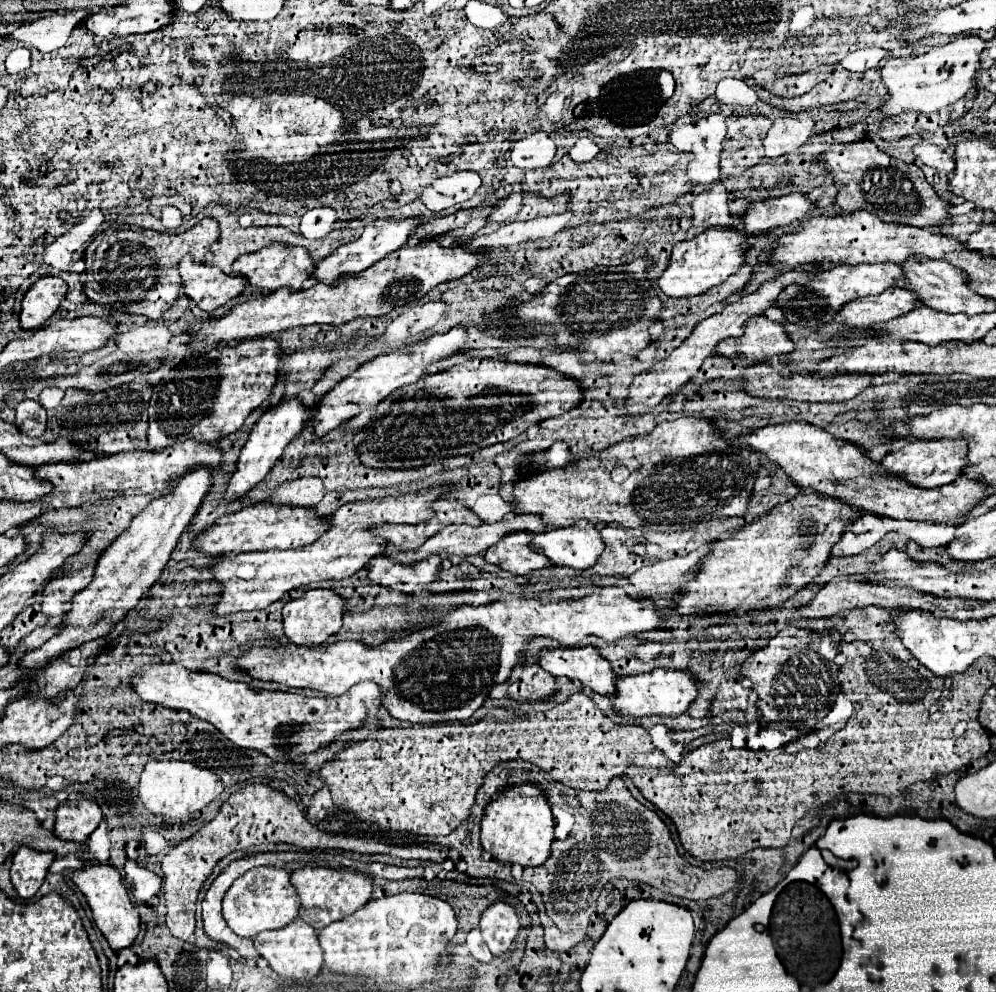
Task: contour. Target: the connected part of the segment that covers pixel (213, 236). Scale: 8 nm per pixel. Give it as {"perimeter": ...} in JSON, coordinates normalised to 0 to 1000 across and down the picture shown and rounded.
{"perimeter":[[[205,220],[183,236],[108,230],[98,236],[84,252],[84,296],[88,298],[88,302],[104,310],[108,308],[110,313],[143,317],[159,323],[163,315],[167,315],[183,294],[183,282],[179,276],[179,264],[183,262],[183,258],[193,256],[193,262],[203,264],[205,256],[219,242],[219,236],[221,232],[215,220]]]}

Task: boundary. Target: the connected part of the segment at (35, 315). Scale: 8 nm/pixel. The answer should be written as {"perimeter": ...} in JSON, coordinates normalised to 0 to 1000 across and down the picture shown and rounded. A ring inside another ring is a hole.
{"perimeter":[[[44,278],[36,282],[24,296],[20,313],[20,329],[24,333],[42,331],[44,325],[58,313],[60,302],[66,298],[66,284],[58,278]]]}

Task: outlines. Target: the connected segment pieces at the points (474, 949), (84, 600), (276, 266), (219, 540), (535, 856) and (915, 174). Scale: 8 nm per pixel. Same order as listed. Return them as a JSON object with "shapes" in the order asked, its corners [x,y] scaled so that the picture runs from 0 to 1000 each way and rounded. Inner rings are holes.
{"shapes":[[[[476,935],[476,938],[470,940],[468,954],[478,968],[482,968],[482,970],[492,970],[494,968],[494,962],[492,962],[492,958],[490,958],[484,942],[482,942],[482,935]]],[[[199,472],[189,476],[169,500],[153,504],[149,512],[143,514],[131,526],[129,534],[122,536],[112,546],[112,550],[108,550],[106,556],[100,560],[94,585],[74,601],[74,609],[66,621],[64,635],[54,643],[50,643],[40,653],[28,655],[22,663],[20,673],[26,677],[40,675],[42,671],[46,671],[46,667],[50,667],[50,663],[106,639],[110,635],[110,627],[118,629],[127,621],[127,617],[139,609],[145,597],[149,597],[149,593],[161,583],[161,577],[171,565],[171,558],[177,552],[183,536],[199,516],[199,510],[211,490],[213,490],[211,474]],[[106,619],[110,619],[110,627],[106,627]]],[[[269,248],[267,252],[261,252],[257,256],[241,258],[233,266],[233,276],[247,280],[249,286],[255,290],[269,294],[275,294],[279,290],[289,290],[293,294],[301,292],[303,286],[311,280],[311,272],[313,260],[309,260],[309,254],[305,250],[287,250],[287,248]]],[[[255,508],[247,510],[245,514],[223,520],[219,528],[211,530],[203,538],[195,542],[195,552],[213,560],[219,558],[239,558],[239,556],[253,556],[253,554],[289,554],[307,550],[315,544],[319,544],[325,534],[331,530],[327,520],[319,520],[313,512],[301,512],[301,510],[289,510],[289,508]]],[[[522,790],[506,796],[506,800],[488,813],[484,825],[484,855],[494,865],[522,871],[522,873],[544,873],[554,859],[556,849],[556,823],[552,819],[548,802],[536,790]]],[[[876,141],[855,143],[855,145],[835,145],[825,157],[823,163],[827,171],[835,175],[841,196],[839,206],[847,214],[857,212],[873,212],[882,216],[888,224],[910,226],[910,228],[924,228],[934,230],[936,234],[944,232],[944,226],[952,222],[954,206],[942,200],[938,190],[930,183],[926,171],[918,165],[908,165],[890,153],[886,153]]]]}

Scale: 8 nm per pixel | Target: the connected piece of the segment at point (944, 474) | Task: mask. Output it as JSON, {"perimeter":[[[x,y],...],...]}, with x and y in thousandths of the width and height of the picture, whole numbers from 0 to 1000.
{"perimeter":[[[964,442],[962,444],[920,444],[920,446],[910,446],[910,450],[906,450],[904,454],[892,456],[884,468],[890,470],[896,478],[910,482],[910,486],[918,490],[940,492],[958,486],[968,476],[968,472],[972,470],[970,458],[972,458],[972,446]]]}

